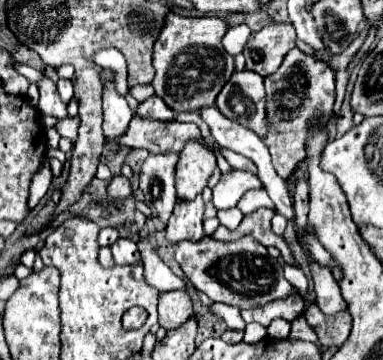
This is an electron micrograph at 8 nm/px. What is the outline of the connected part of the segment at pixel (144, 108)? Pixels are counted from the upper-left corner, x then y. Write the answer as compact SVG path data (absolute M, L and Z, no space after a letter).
M153 95L153 97L145 99L145 101L139 105L137 115L139 115L139 117L145 117L145 119L169 121L169 119L175 119L175 115L177 115L177 113L175 113L173 109L169 109L161 97Z

